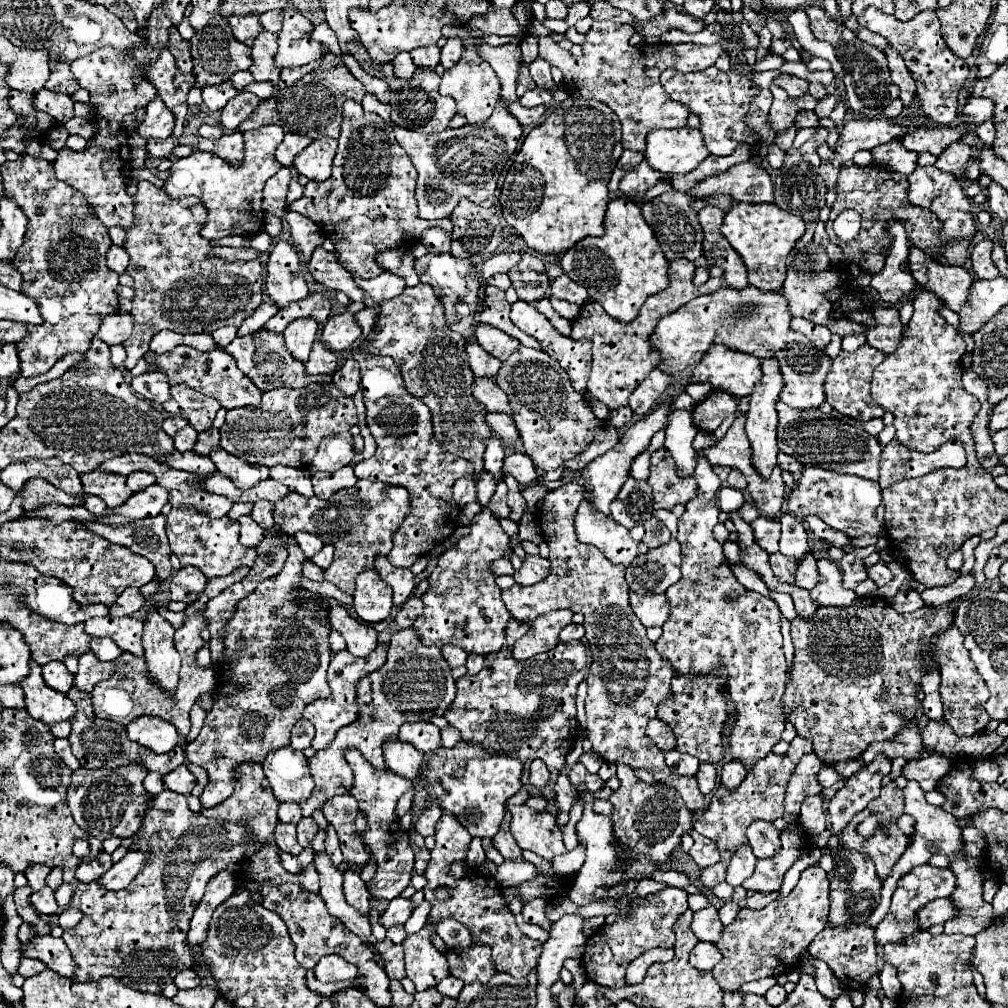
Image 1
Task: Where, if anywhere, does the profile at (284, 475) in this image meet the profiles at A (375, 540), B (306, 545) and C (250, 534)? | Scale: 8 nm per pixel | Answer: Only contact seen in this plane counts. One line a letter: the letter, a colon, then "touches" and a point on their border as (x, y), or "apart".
A: touches (302, 494)
B: apart
C: apart

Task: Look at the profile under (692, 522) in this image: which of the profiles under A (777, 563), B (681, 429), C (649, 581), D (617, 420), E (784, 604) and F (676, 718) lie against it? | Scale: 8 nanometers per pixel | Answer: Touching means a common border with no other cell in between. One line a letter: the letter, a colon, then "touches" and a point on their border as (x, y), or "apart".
A: apart
B: touches (694, 462)
C: touches (680, 565)
D: apart
E: touches (776, 604)
F: touches (707, 675)

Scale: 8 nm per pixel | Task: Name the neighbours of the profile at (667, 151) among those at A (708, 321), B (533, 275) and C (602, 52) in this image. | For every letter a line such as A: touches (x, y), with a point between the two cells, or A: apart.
A: apart
B: apart
C: touches (659, 128)

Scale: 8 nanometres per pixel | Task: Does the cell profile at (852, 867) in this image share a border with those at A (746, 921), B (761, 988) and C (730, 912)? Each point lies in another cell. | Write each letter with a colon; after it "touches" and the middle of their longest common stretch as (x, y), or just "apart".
A: touches (829, 897)
B: apart
C: apart

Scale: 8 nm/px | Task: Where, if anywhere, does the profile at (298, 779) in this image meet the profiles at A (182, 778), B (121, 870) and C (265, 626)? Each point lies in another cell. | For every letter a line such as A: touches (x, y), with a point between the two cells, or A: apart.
A: apart
B: apart
C: touches (274, 751)

